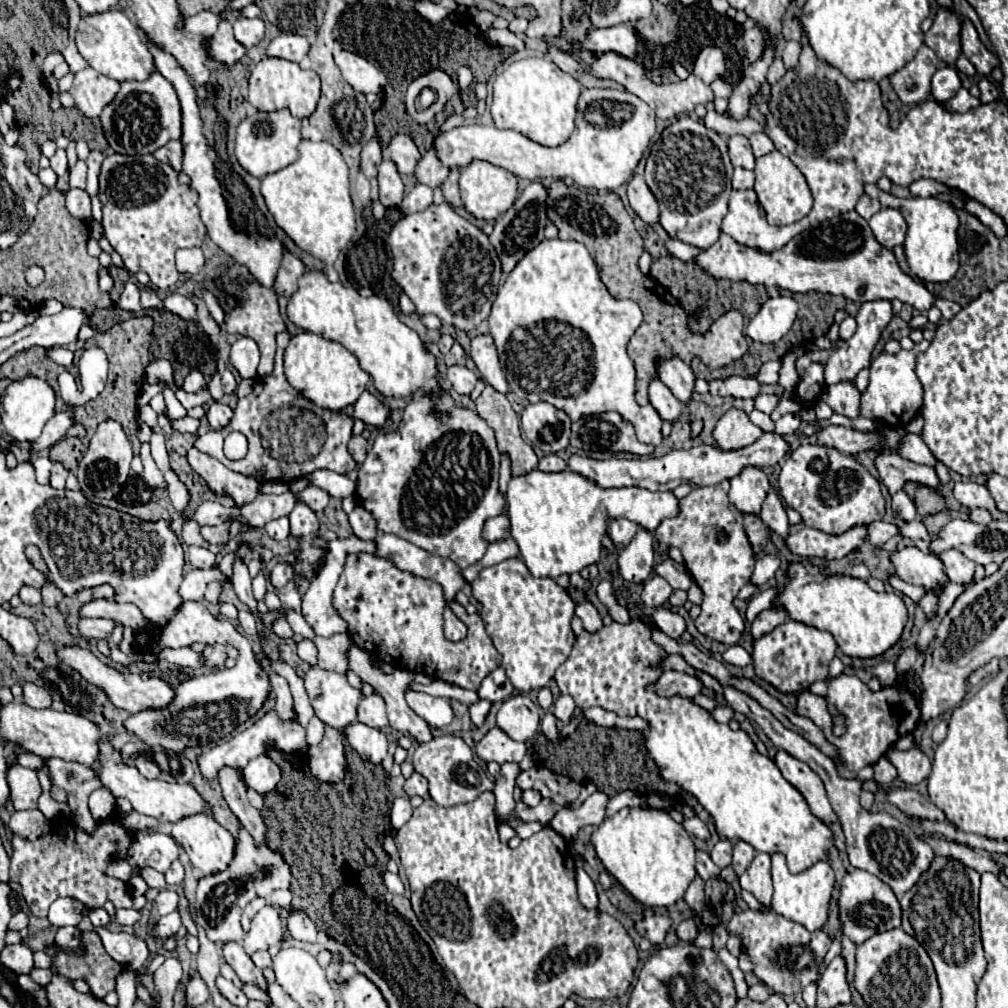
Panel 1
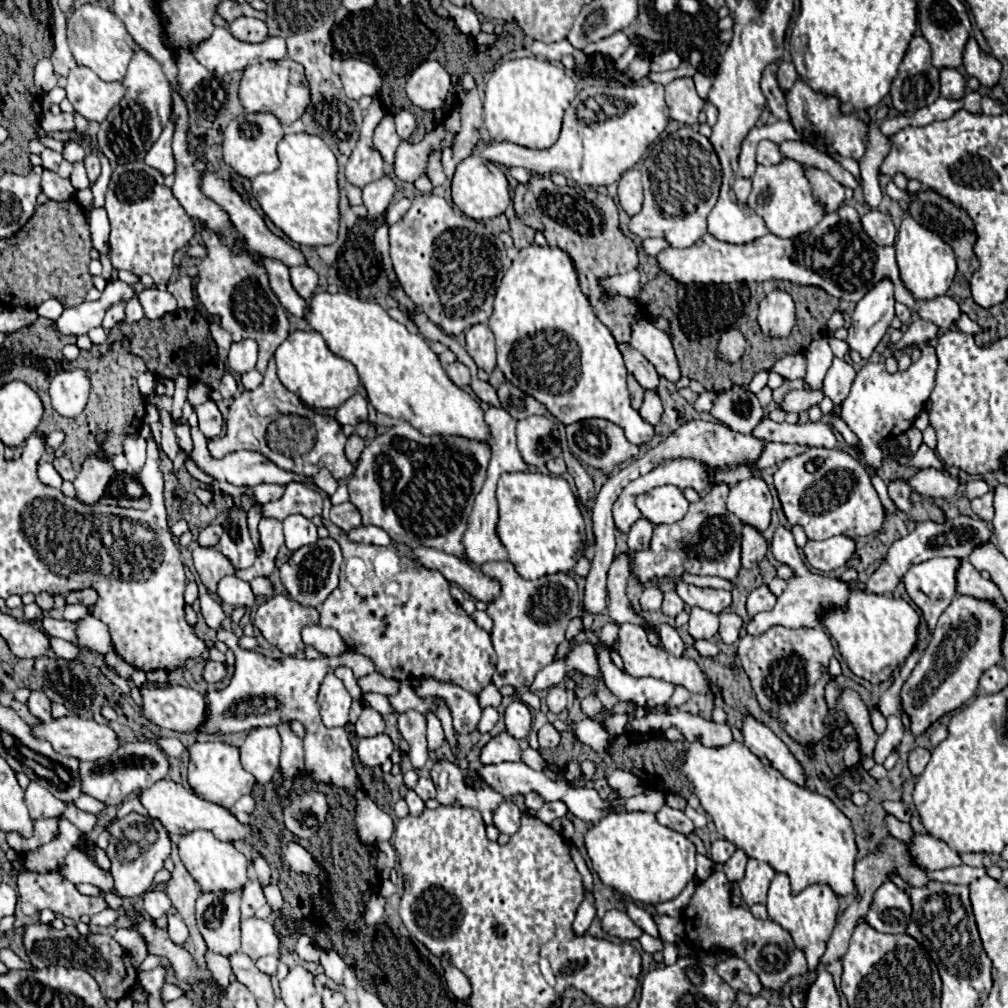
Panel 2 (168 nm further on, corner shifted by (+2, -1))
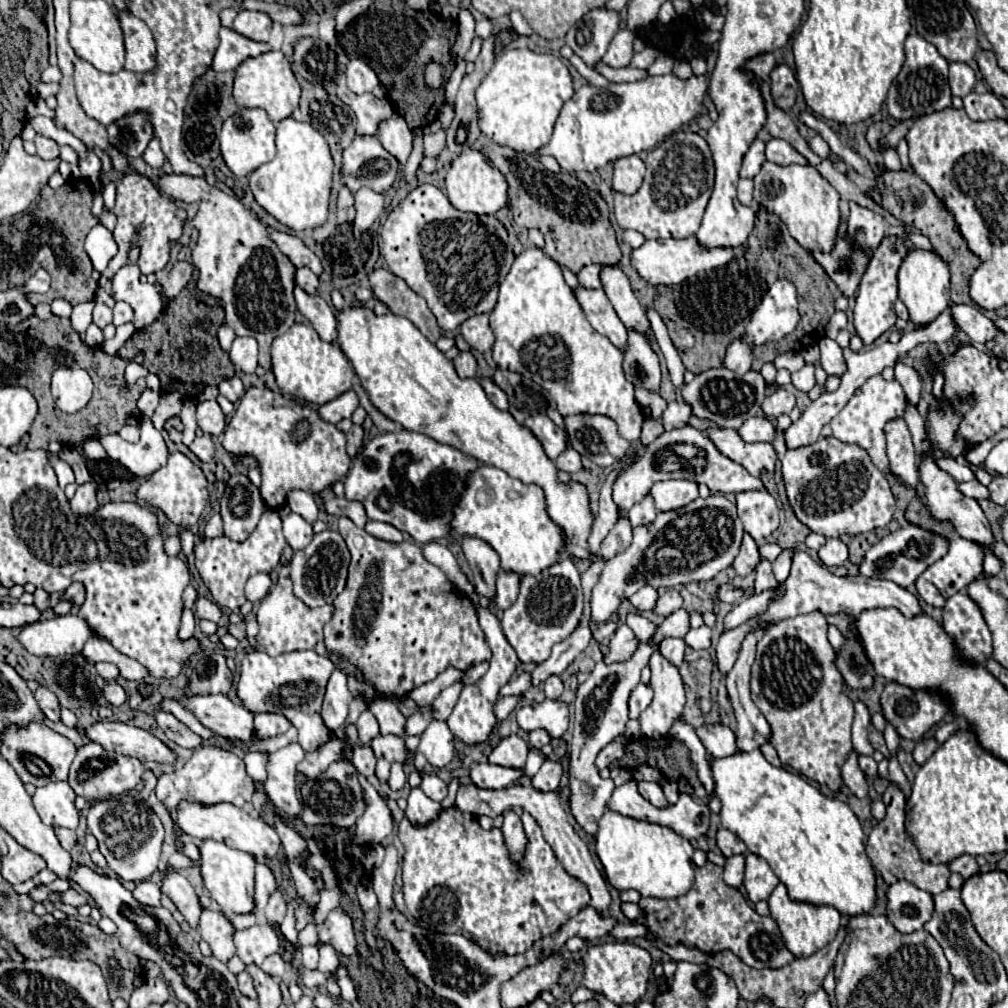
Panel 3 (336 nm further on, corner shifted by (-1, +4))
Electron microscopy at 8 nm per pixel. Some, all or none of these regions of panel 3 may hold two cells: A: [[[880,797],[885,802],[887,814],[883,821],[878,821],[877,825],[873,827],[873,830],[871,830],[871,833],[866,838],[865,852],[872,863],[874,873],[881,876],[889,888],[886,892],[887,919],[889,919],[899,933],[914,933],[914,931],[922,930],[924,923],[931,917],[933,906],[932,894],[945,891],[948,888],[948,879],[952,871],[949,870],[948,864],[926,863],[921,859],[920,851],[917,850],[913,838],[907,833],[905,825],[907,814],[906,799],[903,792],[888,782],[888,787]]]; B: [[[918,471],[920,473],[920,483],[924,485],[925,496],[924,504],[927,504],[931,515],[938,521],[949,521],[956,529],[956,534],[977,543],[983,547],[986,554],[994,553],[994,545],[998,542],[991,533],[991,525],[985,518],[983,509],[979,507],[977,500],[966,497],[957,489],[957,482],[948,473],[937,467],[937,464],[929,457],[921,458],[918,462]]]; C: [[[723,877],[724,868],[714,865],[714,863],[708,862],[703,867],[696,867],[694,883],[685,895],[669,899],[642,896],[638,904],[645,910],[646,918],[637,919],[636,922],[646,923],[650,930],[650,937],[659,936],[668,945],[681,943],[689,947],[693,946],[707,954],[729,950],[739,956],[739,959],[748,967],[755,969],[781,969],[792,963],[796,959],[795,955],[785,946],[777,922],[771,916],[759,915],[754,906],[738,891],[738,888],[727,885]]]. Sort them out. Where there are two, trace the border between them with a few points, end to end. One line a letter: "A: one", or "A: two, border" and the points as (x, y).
A: two, border (888, 885), (895, 880), (904, 879), (931, 894)
B: one
C: one

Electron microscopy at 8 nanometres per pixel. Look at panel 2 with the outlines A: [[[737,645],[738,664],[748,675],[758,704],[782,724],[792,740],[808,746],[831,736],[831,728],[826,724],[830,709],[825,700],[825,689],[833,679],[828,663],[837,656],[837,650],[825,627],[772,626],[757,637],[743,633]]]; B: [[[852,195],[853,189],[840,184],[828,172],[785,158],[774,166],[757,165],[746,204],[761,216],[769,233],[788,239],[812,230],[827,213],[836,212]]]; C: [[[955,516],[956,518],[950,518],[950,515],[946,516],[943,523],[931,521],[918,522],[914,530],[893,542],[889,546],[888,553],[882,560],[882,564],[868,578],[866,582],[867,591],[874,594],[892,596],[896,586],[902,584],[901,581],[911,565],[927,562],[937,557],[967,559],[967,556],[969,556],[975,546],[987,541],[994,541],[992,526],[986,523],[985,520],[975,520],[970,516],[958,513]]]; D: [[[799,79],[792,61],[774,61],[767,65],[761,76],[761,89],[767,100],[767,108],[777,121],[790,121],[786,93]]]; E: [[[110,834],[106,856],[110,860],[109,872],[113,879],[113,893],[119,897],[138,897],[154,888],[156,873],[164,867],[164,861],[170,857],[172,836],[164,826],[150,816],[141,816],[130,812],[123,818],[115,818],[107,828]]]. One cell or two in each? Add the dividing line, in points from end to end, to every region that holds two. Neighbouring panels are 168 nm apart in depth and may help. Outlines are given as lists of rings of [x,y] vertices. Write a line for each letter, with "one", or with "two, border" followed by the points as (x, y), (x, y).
A: one
B: two, border (805, 167), (804, 173), (809, 182), (812, 195), (826, 213)
C: one
D: two, border (779, 62), (776, 71), (776, 81), (778, 87), (785, 94)
E: one

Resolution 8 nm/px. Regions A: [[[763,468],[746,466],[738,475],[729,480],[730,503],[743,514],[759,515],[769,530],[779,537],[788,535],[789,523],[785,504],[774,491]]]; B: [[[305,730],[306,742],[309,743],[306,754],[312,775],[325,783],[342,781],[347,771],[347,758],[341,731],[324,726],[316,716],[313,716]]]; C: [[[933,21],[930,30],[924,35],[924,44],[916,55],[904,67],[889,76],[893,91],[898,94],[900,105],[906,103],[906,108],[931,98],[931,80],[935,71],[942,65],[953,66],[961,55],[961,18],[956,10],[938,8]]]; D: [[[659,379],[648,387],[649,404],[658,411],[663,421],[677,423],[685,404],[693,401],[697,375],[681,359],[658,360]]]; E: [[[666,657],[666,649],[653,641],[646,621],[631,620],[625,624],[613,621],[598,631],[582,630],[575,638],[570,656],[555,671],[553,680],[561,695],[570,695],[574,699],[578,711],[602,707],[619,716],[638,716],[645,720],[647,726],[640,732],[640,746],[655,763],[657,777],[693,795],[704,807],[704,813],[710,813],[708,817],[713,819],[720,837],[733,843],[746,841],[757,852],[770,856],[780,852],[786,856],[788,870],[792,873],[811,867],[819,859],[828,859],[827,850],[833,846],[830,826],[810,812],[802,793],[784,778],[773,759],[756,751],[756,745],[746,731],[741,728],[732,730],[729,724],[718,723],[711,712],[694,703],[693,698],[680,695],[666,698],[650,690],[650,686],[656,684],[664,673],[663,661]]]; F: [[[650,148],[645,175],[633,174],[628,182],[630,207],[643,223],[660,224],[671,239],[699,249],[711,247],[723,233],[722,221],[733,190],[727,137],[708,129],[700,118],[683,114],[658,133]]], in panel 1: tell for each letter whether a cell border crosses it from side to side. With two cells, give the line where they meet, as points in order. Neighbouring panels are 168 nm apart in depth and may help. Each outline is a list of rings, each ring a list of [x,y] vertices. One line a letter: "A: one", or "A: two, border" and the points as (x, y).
A: two, border (771, 488), (765, 494), (759, 514)
B: two, border (325, 726), (320, 742), (309, 746)
C: two, border (924, 44), (936, 55), (942, 64)
D: two, border (659, 378), (681, 402), (685, 403)
E: one
F: two, border (644, 175), (645, 182), (658, 205), (659, 223)

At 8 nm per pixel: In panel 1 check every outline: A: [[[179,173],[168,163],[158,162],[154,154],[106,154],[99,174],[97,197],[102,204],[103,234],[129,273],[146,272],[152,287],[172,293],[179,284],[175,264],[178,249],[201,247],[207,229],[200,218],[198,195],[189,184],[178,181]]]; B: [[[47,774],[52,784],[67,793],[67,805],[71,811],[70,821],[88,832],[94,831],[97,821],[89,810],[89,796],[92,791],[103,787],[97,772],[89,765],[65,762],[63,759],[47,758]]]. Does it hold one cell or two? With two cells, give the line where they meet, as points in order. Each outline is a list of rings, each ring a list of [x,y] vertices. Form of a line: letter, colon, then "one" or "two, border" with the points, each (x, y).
A: one
B: one

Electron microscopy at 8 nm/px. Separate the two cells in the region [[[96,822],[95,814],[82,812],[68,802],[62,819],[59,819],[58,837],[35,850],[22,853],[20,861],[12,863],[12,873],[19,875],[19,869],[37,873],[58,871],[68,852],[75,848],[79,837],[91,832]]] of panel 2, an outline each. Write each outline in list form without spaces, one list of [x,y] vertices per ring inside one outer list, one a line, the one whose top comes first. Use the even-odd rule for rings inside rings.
[[[71,802],[67,803],[63,817],[74,824],[74,826],[78,827],[78,830],[80,830],[82,834],[91,832],[97,825],[95,814],[82,812],[82,810],[78,810],[78,808],[76,808],[74,804],[71,804]]]
[[[62,817],[59,819],[58,837],[38,846],[35,850],[22,853],[20,861],[12,863],[12,873],[19,875],[19,869],[27,869],[37,873],[58,871],[58,867],[64,863],[68,852],[75,848],[81,835],[78,827]]]

